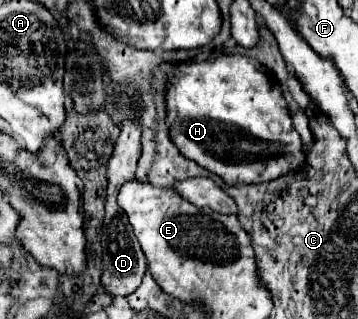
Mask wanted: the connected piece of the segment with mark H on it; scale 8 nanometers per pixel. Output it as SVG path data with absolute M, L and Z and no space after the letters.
M221 55L201 63L179 63L169 77L165 103L171 139L179 151L231 185L269 183L271 179L303 169L305 151L301 137L293 127L289 105L281 87L265 73L257 59L245 55Z

